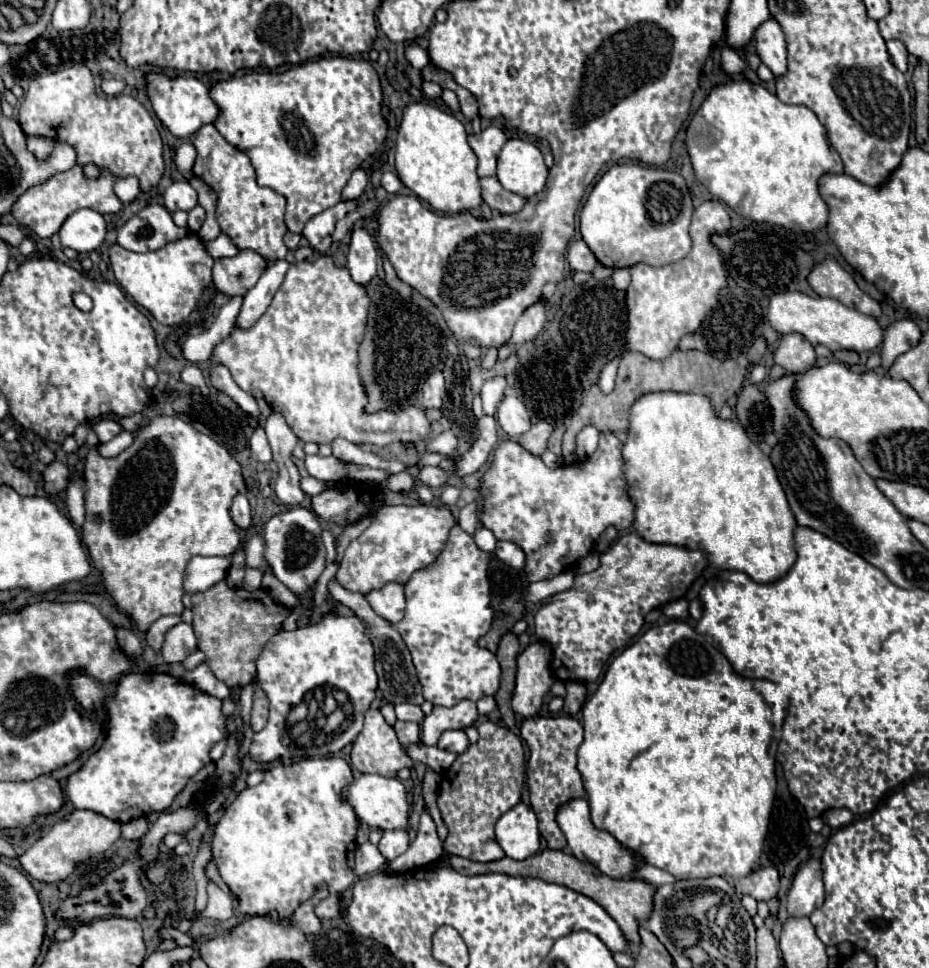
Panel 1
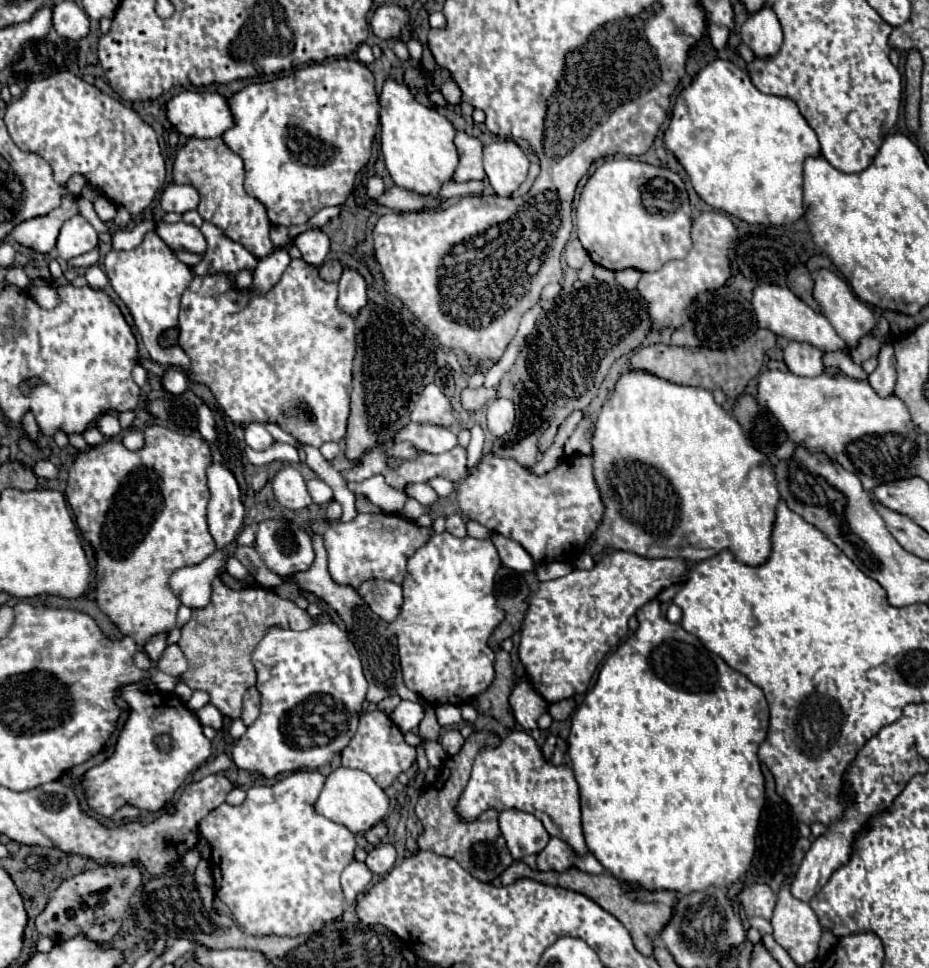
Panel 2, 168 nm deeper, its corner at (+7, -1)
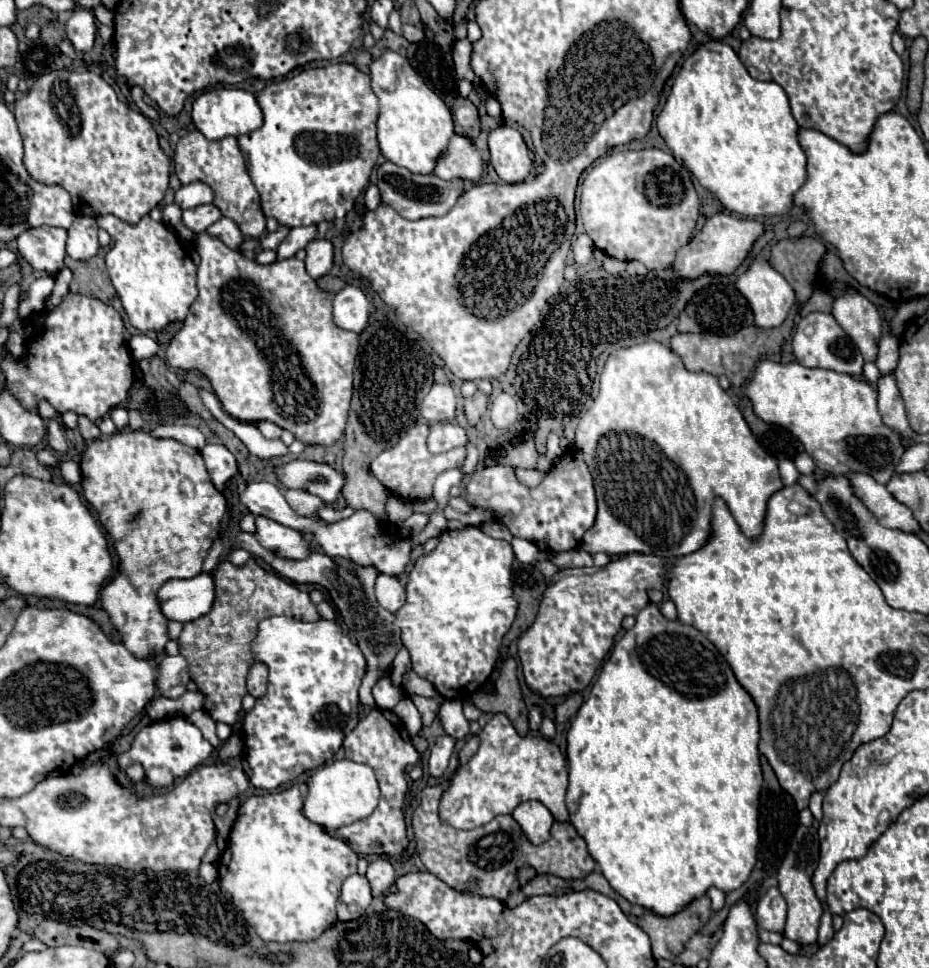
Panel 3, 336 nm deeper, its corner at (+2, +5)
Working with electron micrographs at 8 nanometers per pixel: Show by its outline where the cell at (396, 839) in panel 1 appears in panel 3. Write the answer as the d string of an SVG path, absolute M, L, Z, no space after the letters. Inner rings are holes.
M385 858L371 862L365 876L369 880L369 886L371 886L371 892L375 898L383 898L389 892L389 888L395 884L395 878L397 878L391 862Z

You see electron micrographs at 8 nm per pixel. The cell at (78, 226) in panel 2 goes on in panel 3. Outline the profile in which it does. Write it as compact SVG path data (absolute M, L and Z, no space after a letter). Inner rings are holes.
M77 216L69 228L67 238L67 256L73 260L89 260L97 254L97 224L95 218Z

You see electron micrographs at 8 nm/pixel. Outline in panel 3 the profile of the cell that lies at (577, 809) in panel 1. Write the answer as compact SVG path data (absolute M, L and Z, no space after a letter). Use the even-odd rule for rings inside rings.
M493 714L493 718L485 724L485 728L479 734L479 750L477 754L467 760L465 764L459 764L451 784L445 788L441 802L439 802L439 818L459 830L473 830L487 822L491 822L499 814L513 814L517 804L527 800L539 800L543 802L555 820L565 822L569 820L569 812L565 806L565 794L567 794L567 762L561 756L559 748L543 738L543 736L519 736L513 724L505 714Z

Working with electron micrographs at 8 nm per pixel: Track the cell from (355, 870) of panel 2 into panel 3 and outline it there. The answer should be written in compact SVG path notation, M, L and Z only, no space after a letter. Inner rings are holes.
M353 874L343 882L341 896L337 902L337 920L347 922L347 920L357 920L359 916L365 914L367 906L371 904L371 888L365 876Z

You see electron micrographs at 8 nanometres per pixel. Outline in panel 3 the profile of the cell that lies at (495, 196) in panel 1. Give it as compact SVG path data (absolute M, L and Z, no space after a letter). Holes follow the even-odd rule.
M383 162L381 168L377 170L377 188L381 192L381 200L387 206L391 206L407 220L419 220L419 218L447 214L463 192L463 180L461 178L441 180L433 174L413 174L407 168L401 168L393 162Z

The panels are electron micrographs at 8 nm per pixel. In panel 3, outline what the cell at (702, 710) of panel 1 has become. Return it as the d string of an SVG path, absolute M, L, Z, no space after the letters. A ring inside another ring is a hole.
M647 604L637 616L635 626L615 644L613 654L603 664L591 696L579 708L571 728L567 732L567 764L569 764L569 790L567 810L569 820L577 834L585 840L589 856L599 864L601 874L607 878L611 888L627 898L631 904L643 906L657 916L675 916L687 900L703 896L711 886L731 892L737 890L751 874L755 866L757 842L759 842L759 792L763 786L763 772L759 766L759 720L757 706L751 696L741 688L735 674L731 672L719 650L693 626L685 626L679 620L667 620L657 604Z

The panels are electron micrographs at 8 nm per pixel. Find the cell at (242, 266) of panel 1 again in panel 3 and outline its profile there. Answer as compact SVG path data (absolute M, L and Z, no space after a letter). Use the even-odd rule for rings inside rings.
M225 216L219 218L215 224L211 224L211 228L207 228L207 234L211 238L219 238L223 244L227 244L233 250L237 250L239 244L243 242L243 234L237 228L237 224Z

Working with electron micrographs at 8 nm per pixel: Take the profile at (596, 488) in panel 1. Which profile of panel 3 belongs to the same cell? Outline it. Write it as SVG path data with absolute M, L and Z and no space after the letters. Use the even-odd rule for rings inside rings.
M577 452L577 460L573 454L565 454L537 488L519 484L511 466L483 468L471 476L465 488L465 500L471 506L493 510L495 518L501 520L513 536L529 540L545 552L577 548L583 534L593 526L597 514L593 478L581 452Z

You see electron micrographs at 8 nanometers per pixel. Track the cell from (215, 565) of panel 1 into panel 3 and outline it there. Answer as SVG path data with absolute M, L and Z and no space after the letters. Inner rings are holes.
M199 574L189 580L169 580L157 592L161 612L167 620L181 624L205 616L215 598L211 574Z

